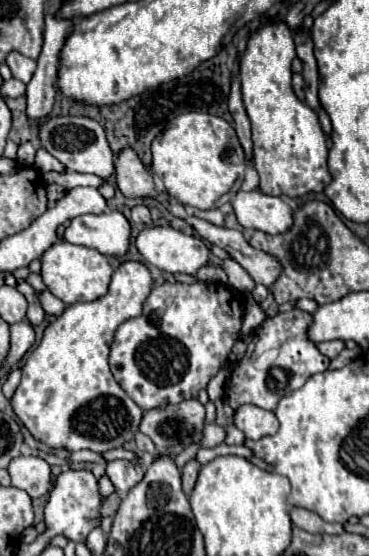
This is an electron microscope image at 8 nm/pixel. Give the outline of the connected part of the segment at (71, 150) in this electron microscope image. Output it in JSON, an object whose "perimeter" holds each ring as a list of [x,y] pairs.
{"perimeter":[[[77,116],[49,118],[49,120],[39,124],[39,138],[41,138],[41,146],[47,152],[51,152],[67,170],[95,174],[103,180],[107,180],[115,172],[113,152],[107,146],[105,132],[103,132],[101,124],[91,120],[91,118],[81,118],[81,116],[79,118]]]}

